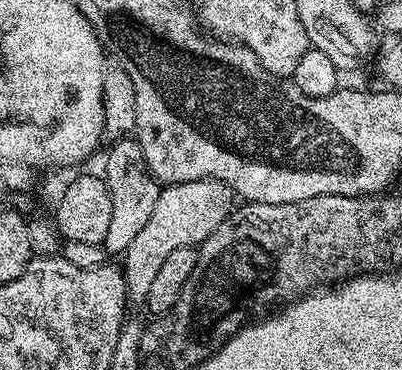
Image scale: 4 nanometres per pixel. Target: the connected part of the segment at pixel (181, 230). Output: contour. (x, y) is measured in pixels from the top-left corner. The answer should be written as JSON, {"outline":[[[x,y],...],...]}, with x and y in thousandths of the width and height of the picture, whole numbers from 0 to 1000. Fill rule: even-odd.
{"outline":[[[483,486],[413,500],[381,554],[381,581],[371,586],[371,600],[361,600],[341,643],[321,654],[316,678],[301,692],[318,814],[328,824],[363,824],[371,770],[408,714],[410,697],[420,697],[430,676],[450,676],[450,665],[485,670],[502,659],[575,581],[587,541],[585,516],[555,486]]]}

